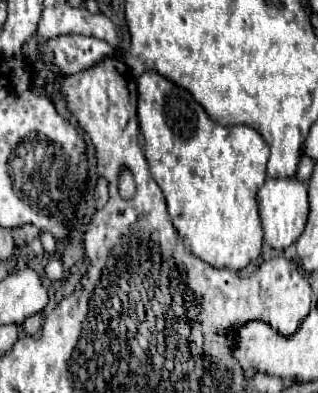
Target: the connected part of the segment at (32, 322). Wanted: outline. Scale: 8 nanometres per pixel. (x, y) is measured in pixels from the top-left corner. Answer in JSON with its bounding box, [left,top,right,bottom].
[23,314,41,336]

